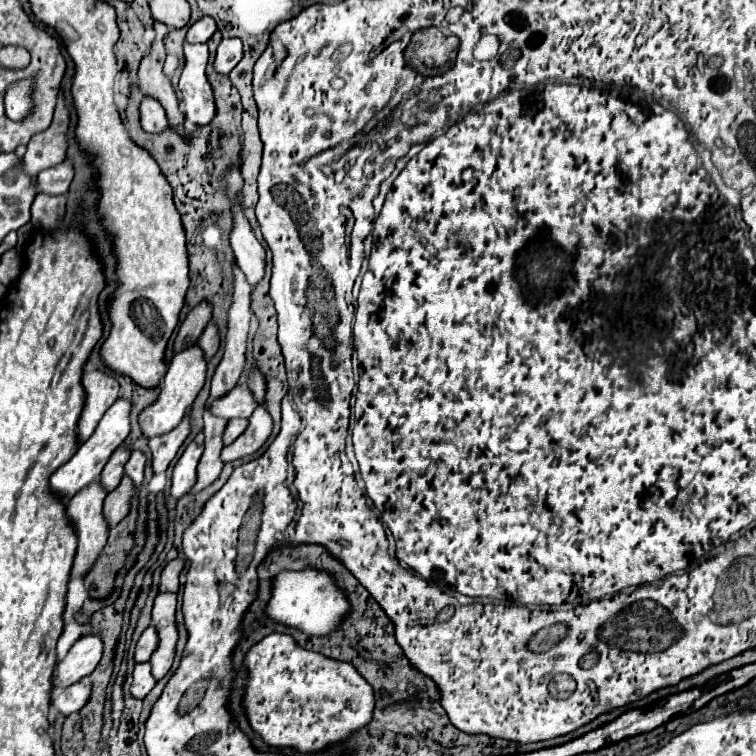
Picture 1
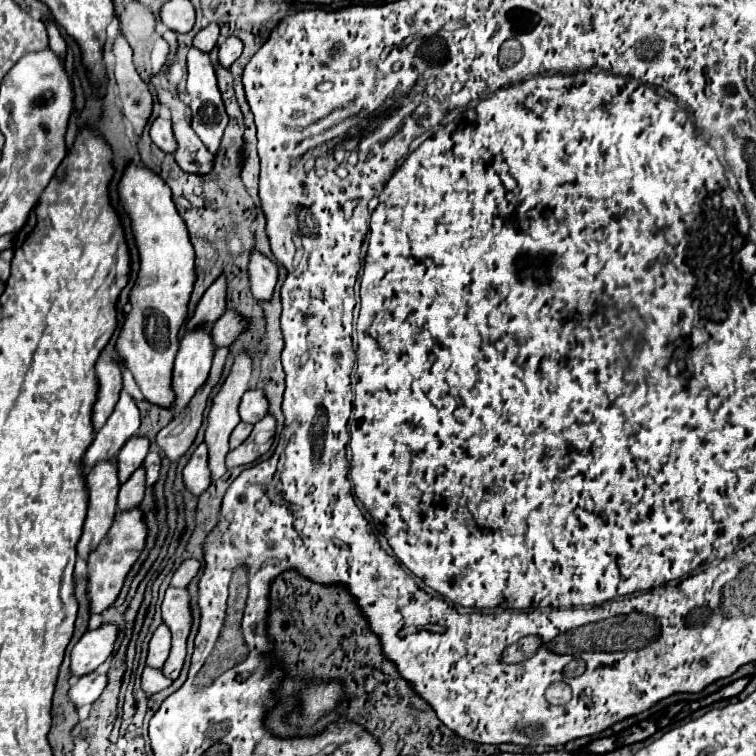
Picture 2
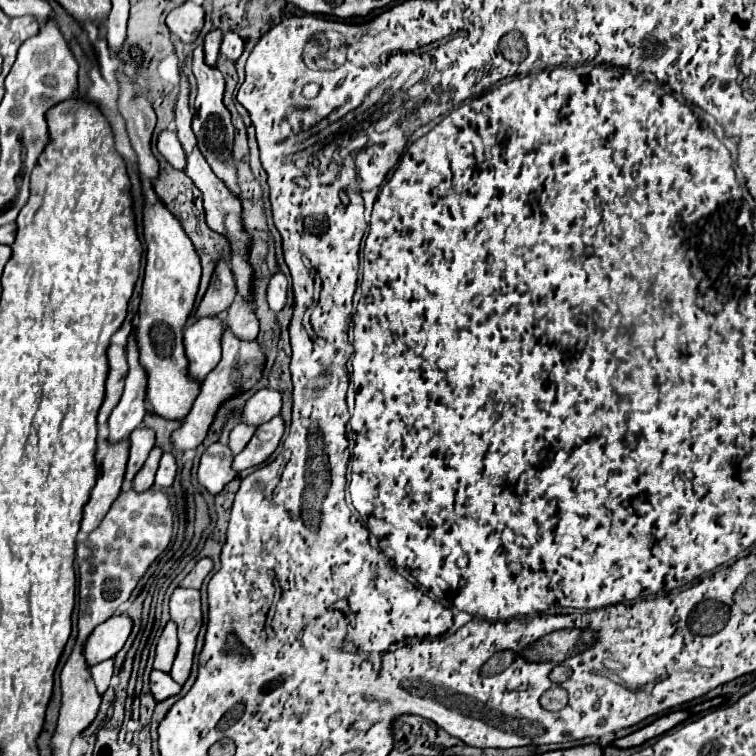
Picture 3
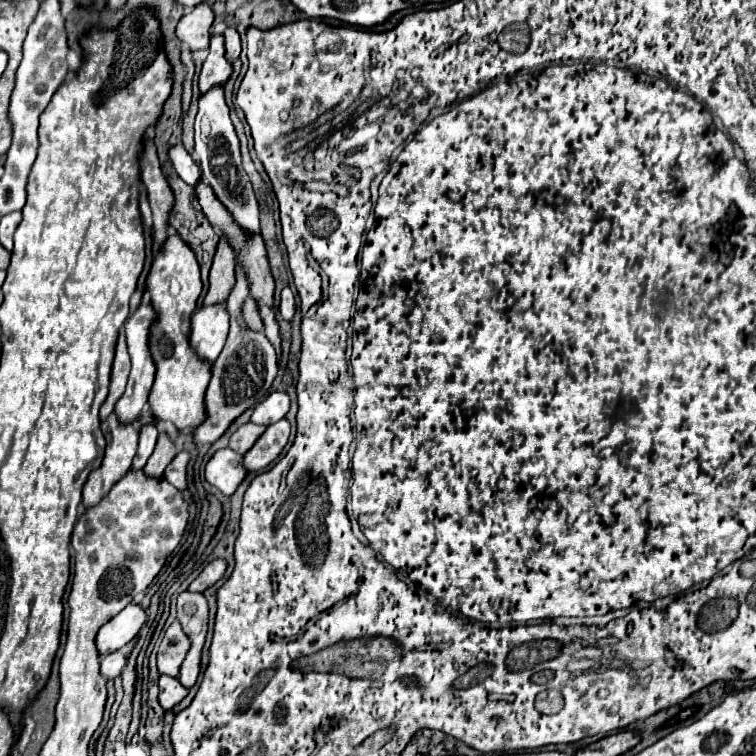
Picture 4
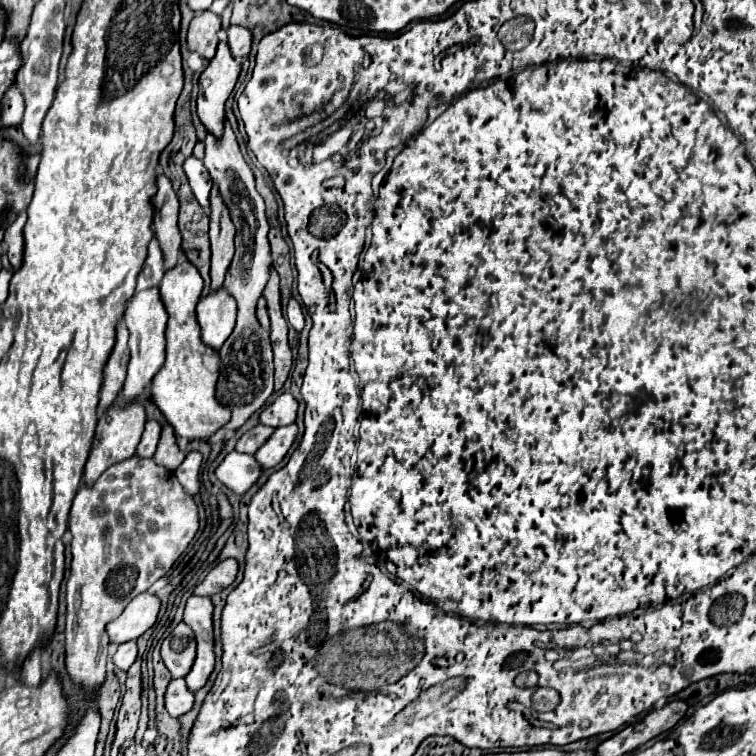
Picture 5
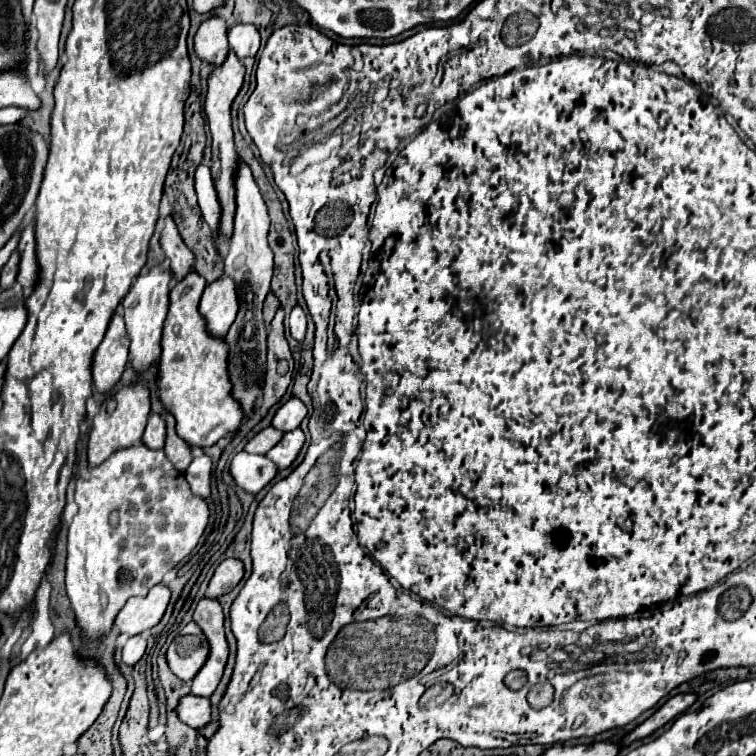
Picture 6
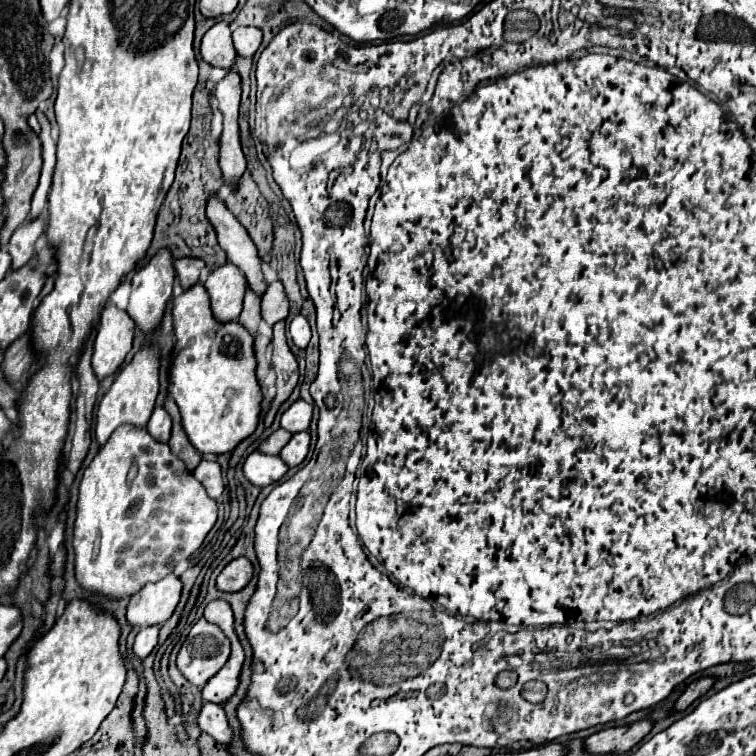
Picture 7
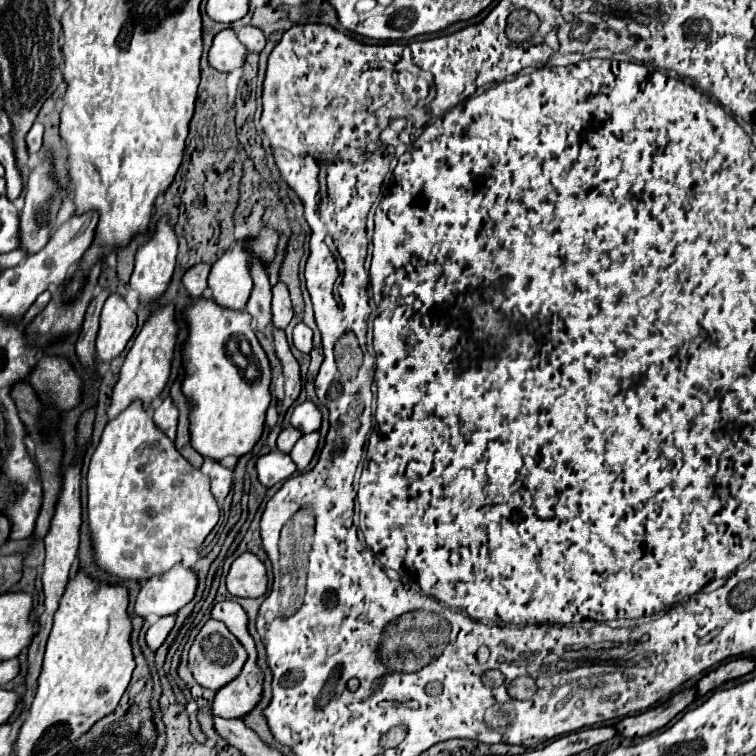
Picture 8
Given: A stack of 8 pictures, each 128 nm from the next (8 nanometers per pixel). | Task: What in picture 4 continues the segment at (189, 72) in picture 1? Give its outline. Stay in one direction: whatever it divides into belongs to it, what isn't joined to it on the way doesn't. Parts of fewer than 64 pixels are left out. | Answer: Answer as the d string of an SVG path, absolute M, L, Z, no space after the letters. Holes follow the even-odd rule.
M212 86L212 90L204 92L198 100L198 114L196 114L196 136L194 136L194 152L196 158L200 160L202 176L206 182L212 186L214 194L218 200L232 212L234 220L248 232L260 232L260 222L258 222L258 202L252 190L252 184L242 168L242 158L240 158L240 146L238 146L238 136L230 120L230 110L224 102L224 90L222 86Z

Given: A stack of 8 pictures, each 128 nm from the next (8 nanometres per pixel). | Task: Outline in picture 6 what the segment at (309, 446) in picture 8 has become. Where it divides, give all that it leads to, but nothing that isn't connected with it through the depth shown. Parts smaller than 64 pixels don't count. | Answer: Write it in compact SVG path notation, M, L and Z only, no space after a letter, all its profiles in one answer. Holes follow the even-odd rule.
M296 428L292 432L286 432L280 444L276 444L276 448L272 448L272 452L266 454L266 458L272 460L278 468L288 468L296 460L302 444L304 444L304 432Z

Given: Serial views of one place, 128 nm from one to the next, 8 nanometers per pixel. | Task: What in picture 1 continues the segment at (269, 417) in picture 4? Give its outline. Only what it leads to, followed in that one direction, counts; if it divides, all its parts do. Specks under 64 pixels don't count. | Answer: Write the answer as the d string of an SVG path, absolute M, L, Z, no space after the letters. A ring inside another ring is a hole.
M232 388L224 396L212 400L210 412L218 418L248 418L252 410L256 408L256 400L252 398L252 392L248 388Z

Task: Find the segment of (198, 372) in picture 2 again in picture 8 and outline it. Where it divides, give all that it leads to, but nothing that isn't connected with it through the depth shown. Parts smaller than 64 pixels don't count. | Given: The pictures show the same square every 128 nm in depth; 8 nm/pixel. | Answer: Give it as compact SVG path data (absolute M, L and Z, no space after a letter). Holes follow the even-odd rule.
M236 244L212 264L208 288L212 290L212 298L218 306L228 310L244 310L252 290L252 278L242 244Z

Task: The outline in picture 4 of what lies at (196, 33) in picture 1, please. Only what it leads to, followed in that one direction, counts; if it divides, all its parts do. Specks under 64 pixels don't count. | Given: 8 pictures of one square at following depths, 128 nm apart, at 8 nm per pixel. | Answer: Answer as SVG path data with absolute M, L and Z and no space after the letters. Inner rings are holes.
M212 36L208 56L200 72L200 82L198 82L200 92L206 92L214 84L224 84L230 74L232 74L232 66L224 56L224 36Z

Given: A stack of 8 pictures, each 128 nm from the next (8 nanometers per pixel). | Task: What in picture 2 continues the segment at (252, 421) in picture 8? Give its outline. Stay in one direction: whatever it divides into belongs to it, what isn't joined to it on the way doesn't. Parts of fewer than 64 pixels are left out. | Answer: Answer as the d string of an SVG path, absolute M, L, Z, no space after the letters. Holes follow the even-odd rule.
M130 160L118 180L118 198L120 198L120 206L124 208L124 212L130 218L130 226L132 226L132 234L134 234L134 242L138 248L138 256L140 256L140 270L138 270L138 278L132 286L130 292L130 314L126 314L126 320L122 324L120 336L116 340L116 350L122 356L124 366L128 366L128 370L134 374L136 384L140 386L144 398L152 404L158 406L172 406L174 402L174 392L170 386L172 380L172 364L174 364L174 356L178 350L178 330L182 326L182 322L186 320L188 314L188 300L192 294L192 286L196 280L194 274L194 250L188 238L188 230L184 220L180 218L174 202L172 202L172 190L168 188L168 184L164 184L164 180L160 176L156 176L156 172L152 172L146 166L138 166L134 160Z

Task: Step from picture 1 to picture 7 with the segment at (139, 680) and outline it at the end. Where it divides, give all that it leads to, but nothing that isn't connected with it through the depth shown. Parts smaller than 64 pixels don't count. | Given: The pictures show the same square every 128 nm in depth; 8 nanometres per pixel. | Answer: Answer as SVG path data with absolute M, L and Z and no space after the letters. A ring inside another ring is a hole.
M204 702L202 710L198 714L198 726L206 734L210 734L216 742L220 742L220 744L228 744L230 742L232 730L228 728L228 720L226 720L226 714L224 714L220 704Z

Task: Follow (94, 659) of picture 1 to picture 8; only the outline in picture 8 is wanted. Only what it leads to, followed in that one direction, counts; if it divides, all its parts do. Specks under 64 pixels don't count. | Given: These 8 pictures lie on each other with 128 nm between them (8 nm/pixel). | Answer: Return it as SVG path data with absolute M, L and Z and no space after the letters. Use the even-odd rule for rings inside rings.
M176 564L158 578L150 578L138 592L134 614L148 618L150 614L162 618L176 614L186 606L196 592L196 574L194 570Z

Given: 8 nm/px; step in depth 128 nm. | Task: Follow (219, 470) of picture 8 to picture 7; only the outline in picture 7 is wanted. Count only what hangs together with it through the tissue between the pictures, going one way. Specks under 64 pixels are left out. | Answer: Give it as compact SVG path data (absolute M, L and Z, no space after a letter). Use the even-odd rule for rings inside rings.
M202 460L194 472L196 480L200 480L200 484L206 488L210 498L218 498L224 492L224 482L222 482L222 470L220 464L216 460Z

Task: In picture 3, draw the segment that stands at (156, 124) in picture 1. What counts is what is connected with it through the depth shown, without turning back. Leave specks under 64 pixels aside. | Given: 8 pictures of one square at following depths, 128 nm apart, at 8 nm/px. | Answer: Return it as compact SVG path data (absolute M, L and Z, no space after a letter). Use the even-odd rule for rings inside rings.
M166 128L158 134L158 140L156 140L156 146L158 146L158 152L178 170L184 170L186 166L186 156L184 156L184 150L176 138L176 132L172 128Z

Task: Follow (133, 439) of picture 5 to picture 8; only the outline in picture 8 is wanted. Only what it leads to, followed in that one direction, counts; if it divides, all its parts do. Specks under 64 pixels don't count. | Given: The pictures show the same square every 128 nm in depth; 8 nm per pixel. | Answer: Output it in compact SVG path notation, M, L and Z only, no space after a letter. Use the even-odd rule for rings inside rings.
M164 306L156 312L152 312L152 316L146 320L144 328L136 336L132 348L128 350L120 376L118 376L118 382L112 388L110 406L106 410L108 420L116 418L124 408L128 408L136 400L148 410L152 406L152 400L160 396L160 392L164 390L168 376L170 376L170 362L172 362L176 334L178 334L178 326L174 322L174 306Z

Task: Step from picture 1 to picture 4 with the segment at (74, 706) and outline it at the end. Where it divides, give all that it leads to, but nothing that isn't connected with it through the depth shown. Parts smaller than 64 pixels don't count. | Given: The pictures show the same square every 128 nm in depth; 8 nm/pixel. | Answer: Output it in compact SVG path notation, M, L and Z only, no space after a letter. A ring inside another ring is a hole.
M116 650L116 652L112 652L112 654L108 654L108 656L102 658L102 662L100 662L100 674L102 674L106 680L116 678L116 676L120 674L120 670L124 668L124 664L126 664L124 652L122 652L122 650Z

